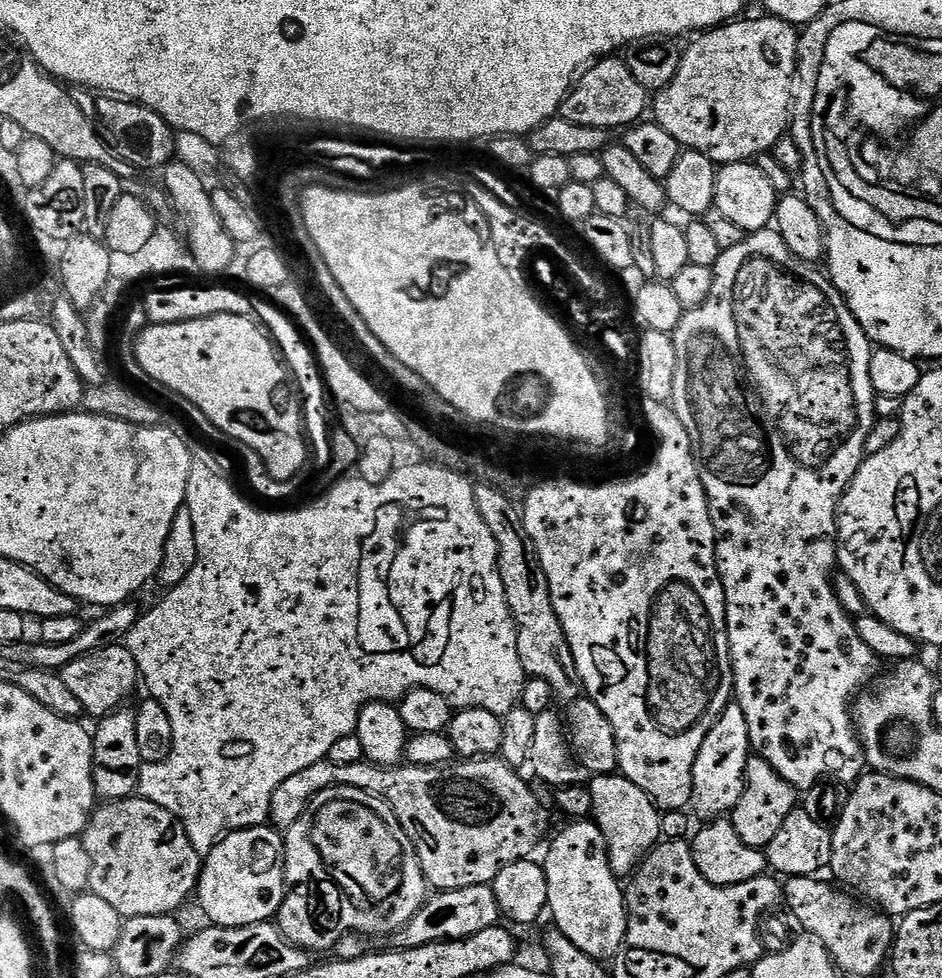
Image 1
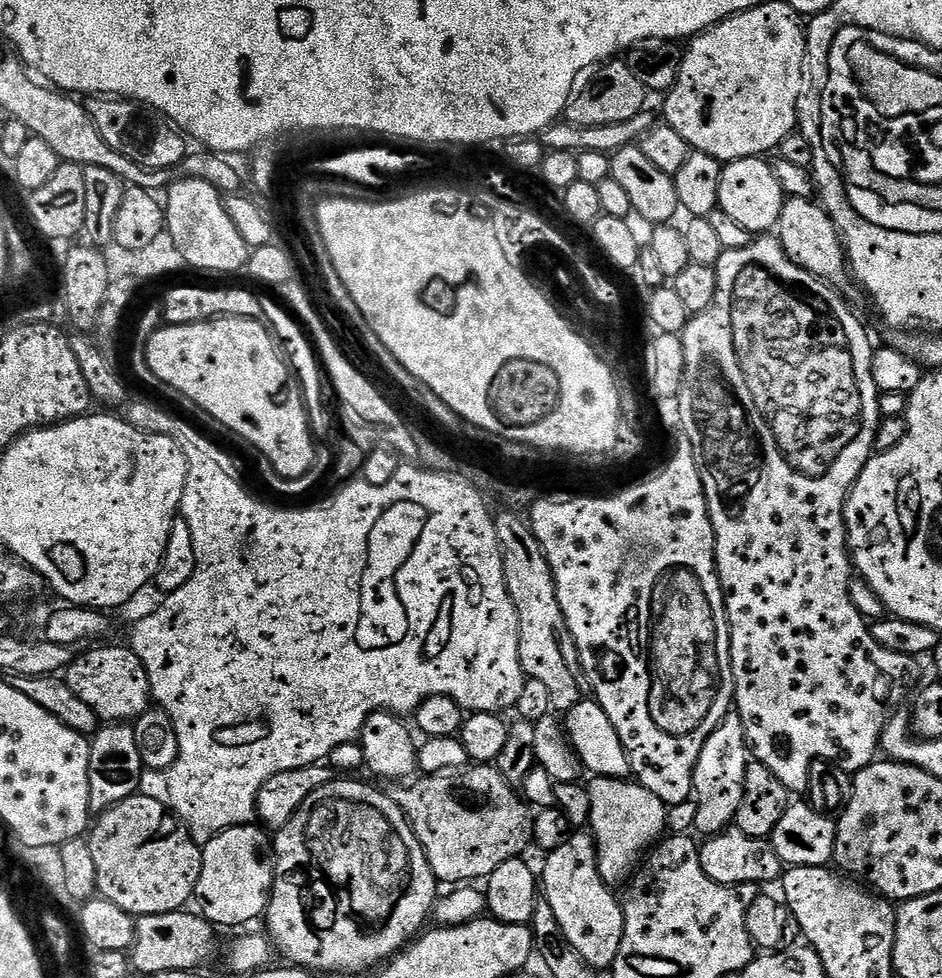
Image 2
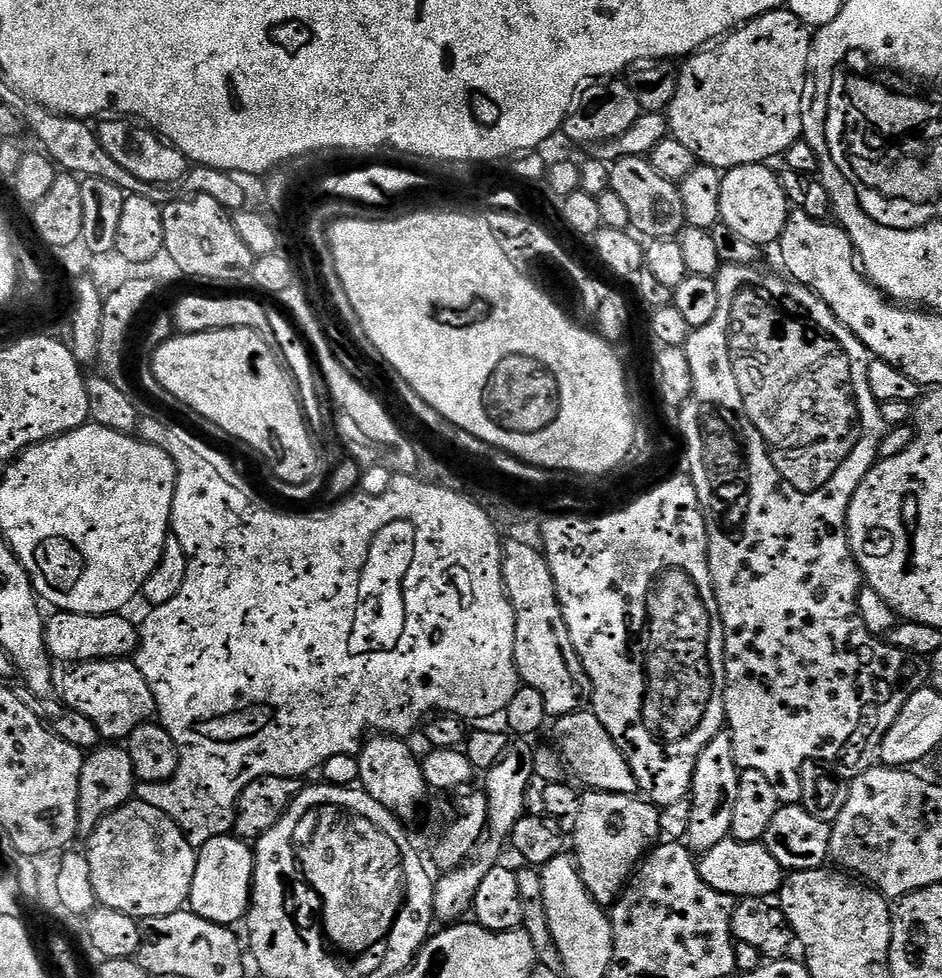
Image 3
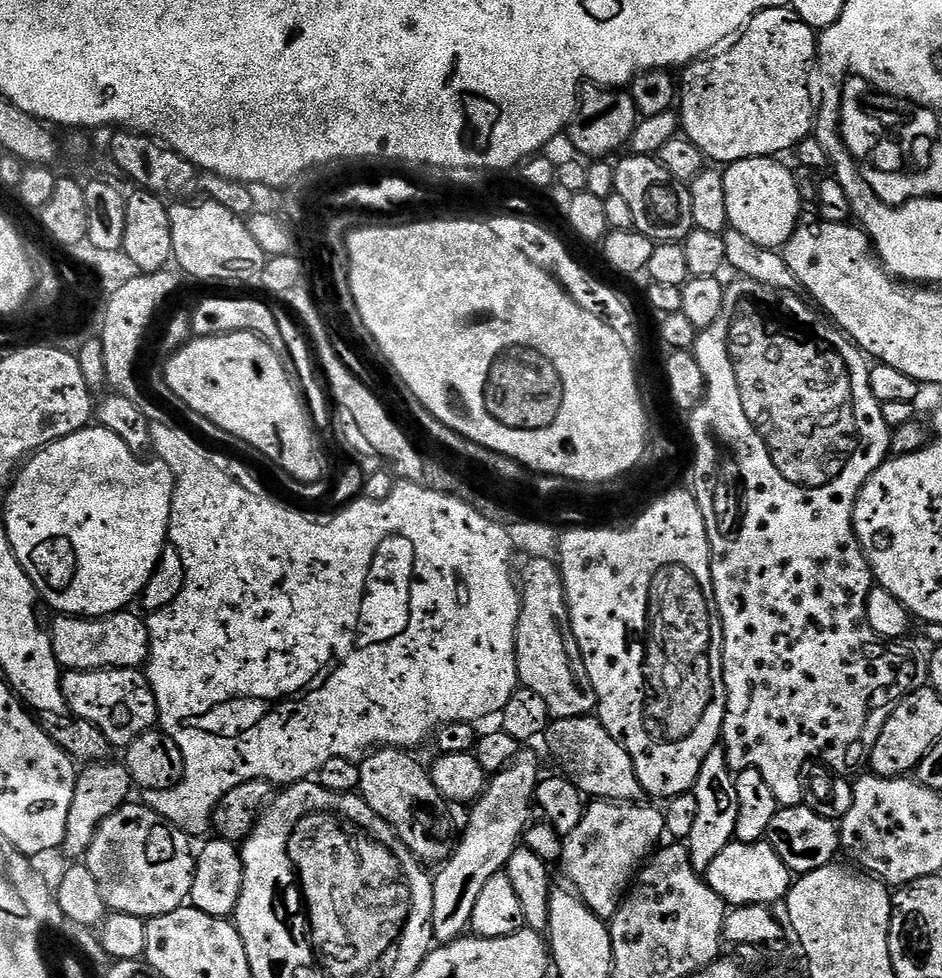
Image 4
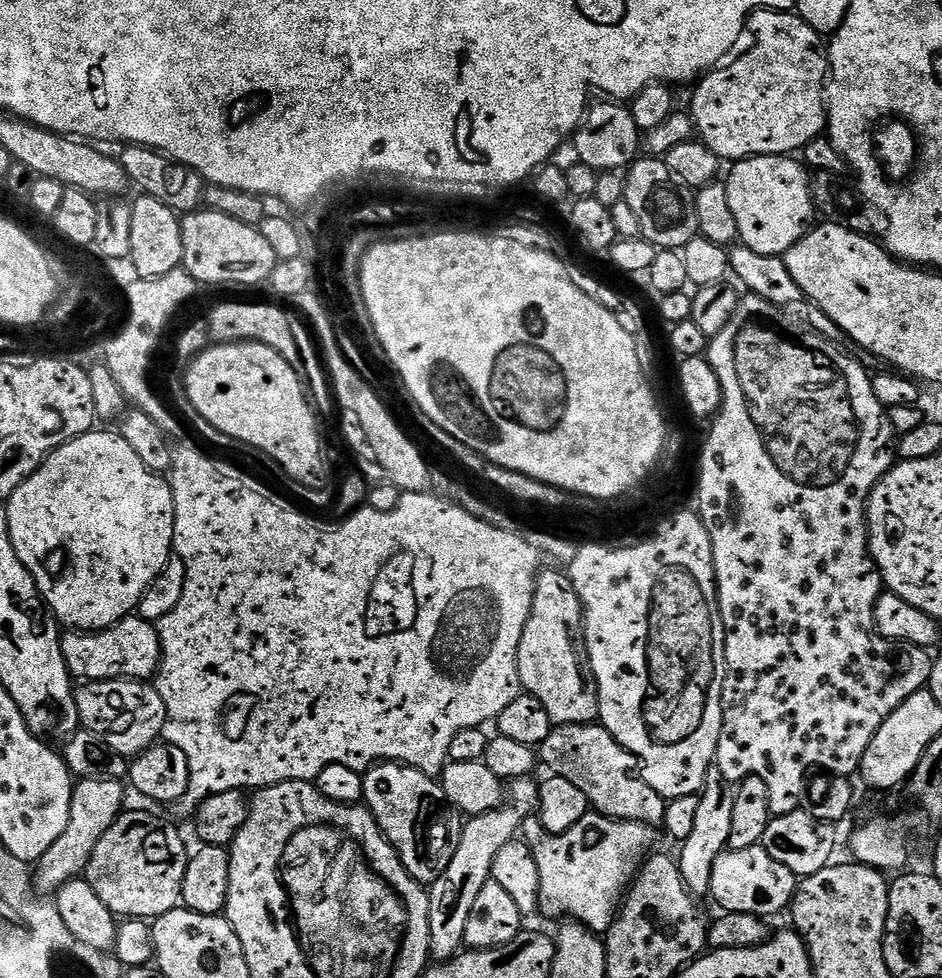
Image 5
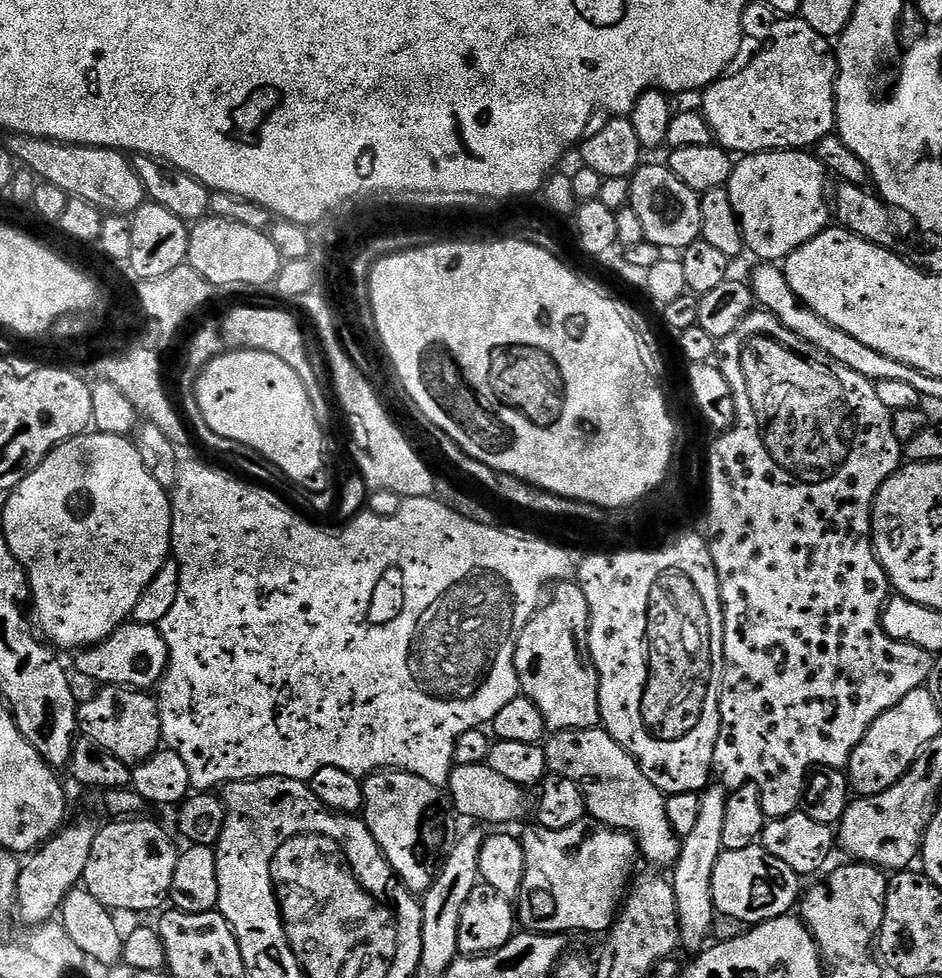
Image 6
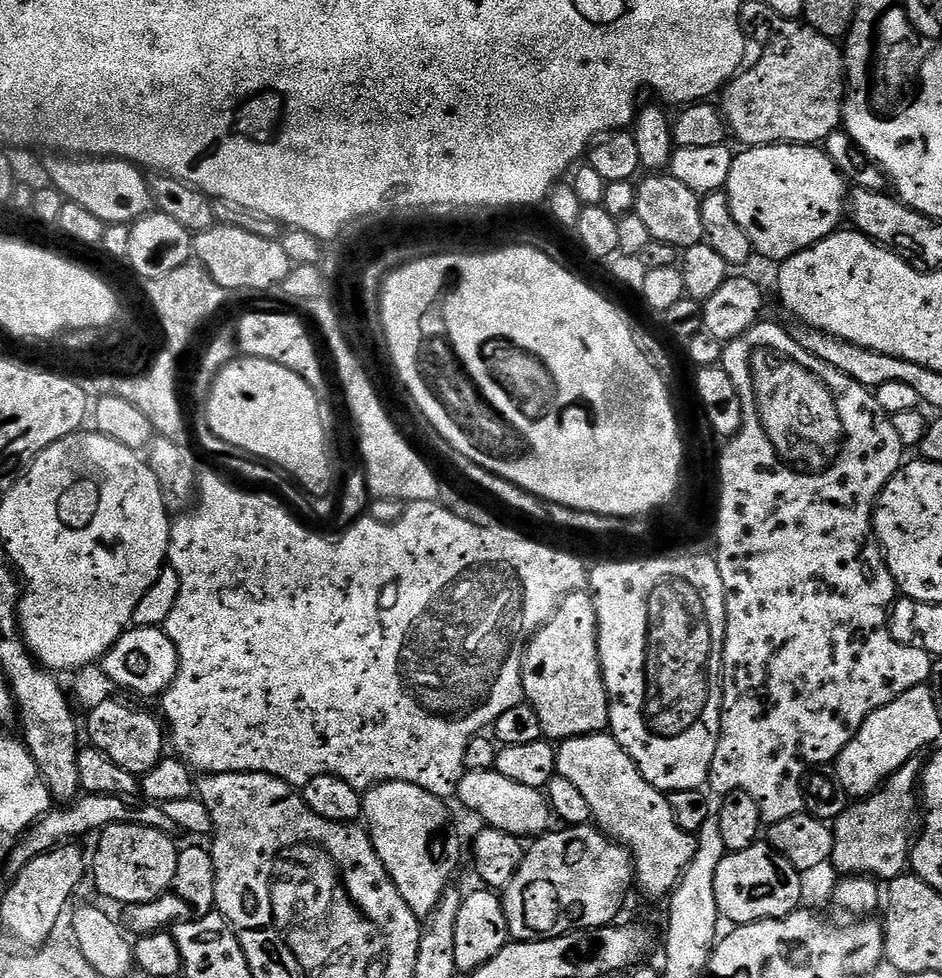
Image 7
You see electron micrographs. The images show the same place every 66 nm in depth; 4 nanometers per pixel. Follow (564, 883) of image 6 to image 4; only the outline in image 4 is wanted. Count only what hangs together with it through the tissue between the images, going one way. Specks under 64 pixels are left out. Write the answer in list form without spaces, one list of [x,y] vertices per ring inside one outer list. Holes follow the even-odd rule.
[[[593,799],[584,809],[582,822],[578,822],[576,829],[563,837],[561,843],[564,845],[560,848],[560,864],[565,878],[573,884],[575,895],[605,922],[616,915],[642,865],[657,851],[659,840],[666,836],[663,811],[642,805]]]

